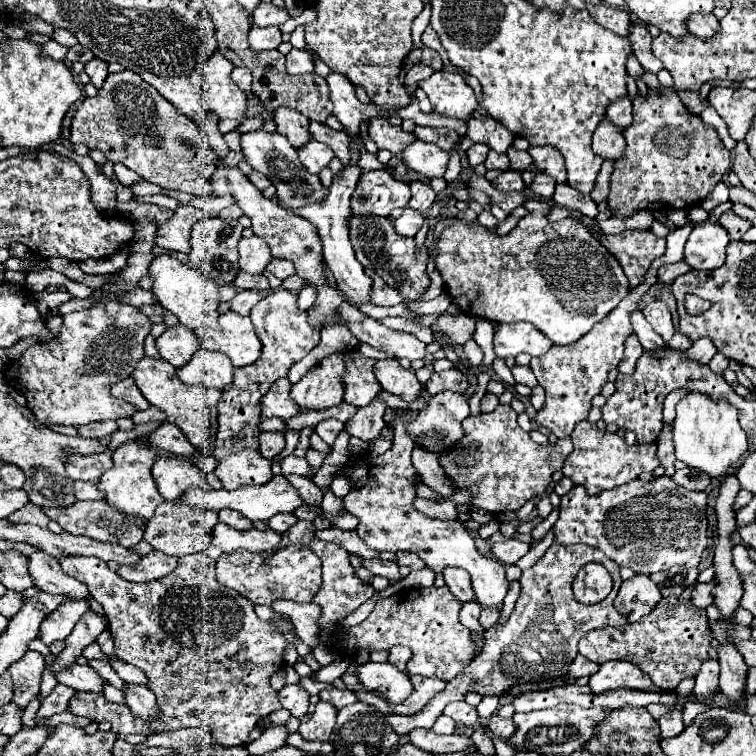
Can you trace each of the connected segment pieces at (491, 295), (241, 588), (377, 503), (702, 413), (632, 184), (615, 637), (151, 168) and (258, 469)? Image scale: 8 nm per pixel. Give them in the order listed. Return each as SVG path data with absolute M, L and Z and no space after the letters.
M529 212L507 236L495 236L479 224L457 220L439 240L437 272L441 274L447 294L463 314L483 318L495 324L531 322L553 344L571 344L587 334L605 318L627 294L629 280L611 252L575 218L549 222L541 212Z
M289 546L279 550L273 554L271 562L263 562L257 552L233 552L223 554L217 560L217 580L227 588L237 590L241 596L247 596L253 604L271 604L277 598L311 602L311 596L321 584L321 560L307 546Z
M399 408L385 410L385 422L391 428L395 428L393 446L383 456L377 456L377 458L371 458L367 452L355 456L353 488L343 498L343 504L351 514L359 518L357 534L369 548L377 552L383 552L383 550L415 552L433 572L441 572L445 566L465 568L471 576L473 592L481 608L499 610L503 606L503 598L509 588L505 566L495 558L481 556L475 548L473 538L457 520L427 518L415 512L411 504L411 500L415 498L415 490L413 490L415 468L411 464L413 440L407 436L407 424L411 420L413 420L413 412L409 410L399 410Z
M689 392L677 404L677 418L673 422L675 454L689 468L705 472L711 480L725 480L735 462L741 462L749 452L745 430L739 426L737 412L727 402L713 402L701 392Z
M661 86L661 96L655 96L653 92L649 98L637 96L633 100L633 124L623 132L627 140L627 148L623 154L623 160L615 164L615 170L611 174L611 194L607 200L607 210L613 218L627 220L639 210L683 210L693 204L701 204L717 182L721 182L723 174L731 170L731 152L723 146L717 132L709 126L705 126L699 116L687 112L683 102L679 100L677 92L673 88Z
M677 596L663 598L657 608L639 622L621 628L607 626L603 630L593 630L579 642L579 654L587 660L597 664L607 660L629 660L649 674L655 686L667 690L675 690L683 678L697 676L701 664L709 660L709 648L711 632L707 628L707 616L703 612L687 612L687 608L677 602Z
M131 70L109 74L99 94L81 102L73 116L69 140L71 144L85 144L89 150L101 150L113 164L121 162L165 190L181 190L197 196L213 194L211 176L217 154L207 144L205 134Z
M285 288L265 296L251 310L251 320L259 340L263 342L261 356L251 366L235 370L233 382L223 388L221 400L217 404L219 430L211 456L217 460L215 476L227 490L235 490L241 484L265 484L271 480L271 460L263 458L259 452L259 424L263 422L261 398L265 392L269 392L277 378L287 376L289 368L319 344L319 330L307 324L307 314L297 306L297 296Z

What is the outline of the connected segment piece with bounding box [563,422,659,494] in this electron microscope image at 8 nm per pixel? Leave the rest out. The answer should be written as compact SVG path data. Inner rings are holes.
M579 422L571 434L571 440L573 440L573 452L565 460L563 474L571 478L573 484L583 484L591 494L599 492L599 488L593 488L593 478L601 488L615 488L637 478L641 472L653 472L659 466L659 460L655 456L657 450L655 442L629 446L617 434L601 432L593 436L593 424L589 422Z

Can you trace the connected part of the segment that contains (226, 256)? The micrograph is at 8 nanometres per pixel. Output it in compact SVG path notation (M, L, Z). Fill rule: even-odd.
M203 218L195 222L191 230L191 252L189 260L195 270L213 278L217 284L231 284L239 274L239 252L237 244L241 240L243 226L235 220L221 220L221 218Z

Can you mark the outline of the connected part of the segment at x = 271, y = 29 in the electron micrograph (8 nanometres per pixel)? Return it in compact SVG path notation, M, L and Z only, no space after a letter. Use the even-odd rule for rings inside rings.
M253 26L249 30L249 46L253 52L265 52L265 50L275 50L281 42L281 32L277 26Z

